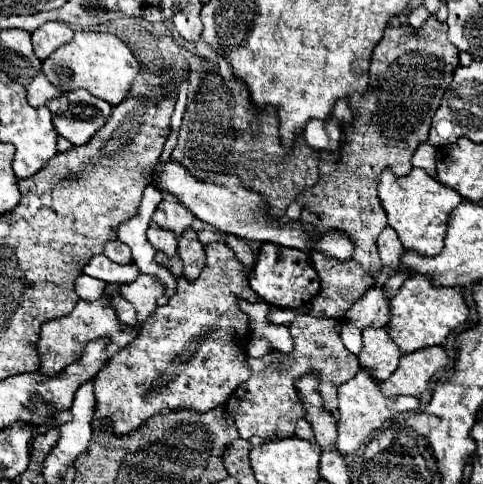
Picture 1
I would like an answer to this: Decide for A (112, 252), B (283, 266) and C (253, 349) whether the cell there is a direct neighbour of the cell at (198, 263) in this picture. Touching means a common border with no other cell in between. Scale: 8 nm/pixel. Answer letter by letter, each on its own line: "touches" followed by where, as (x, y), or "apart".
A: apart
B: apart
C: apart

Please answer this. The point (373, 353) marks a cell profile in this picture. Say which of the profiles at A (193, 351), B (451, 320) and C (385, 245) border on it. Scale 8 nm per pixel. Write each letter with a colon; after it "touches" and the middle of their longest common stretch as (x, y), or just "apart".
A: apart
B: touches (393, 339)
C: apart

